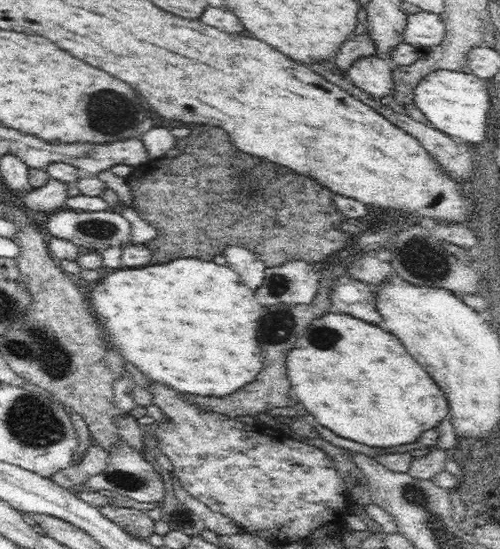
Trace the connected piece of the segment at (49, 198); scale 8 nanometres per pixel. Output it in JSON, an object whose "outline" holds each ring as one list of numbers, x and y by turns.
{"outline":[[51,177,46,185,29,188,29,192,21,197,20,205,34,211,57,211,64,206,67,189,68,184]]}

